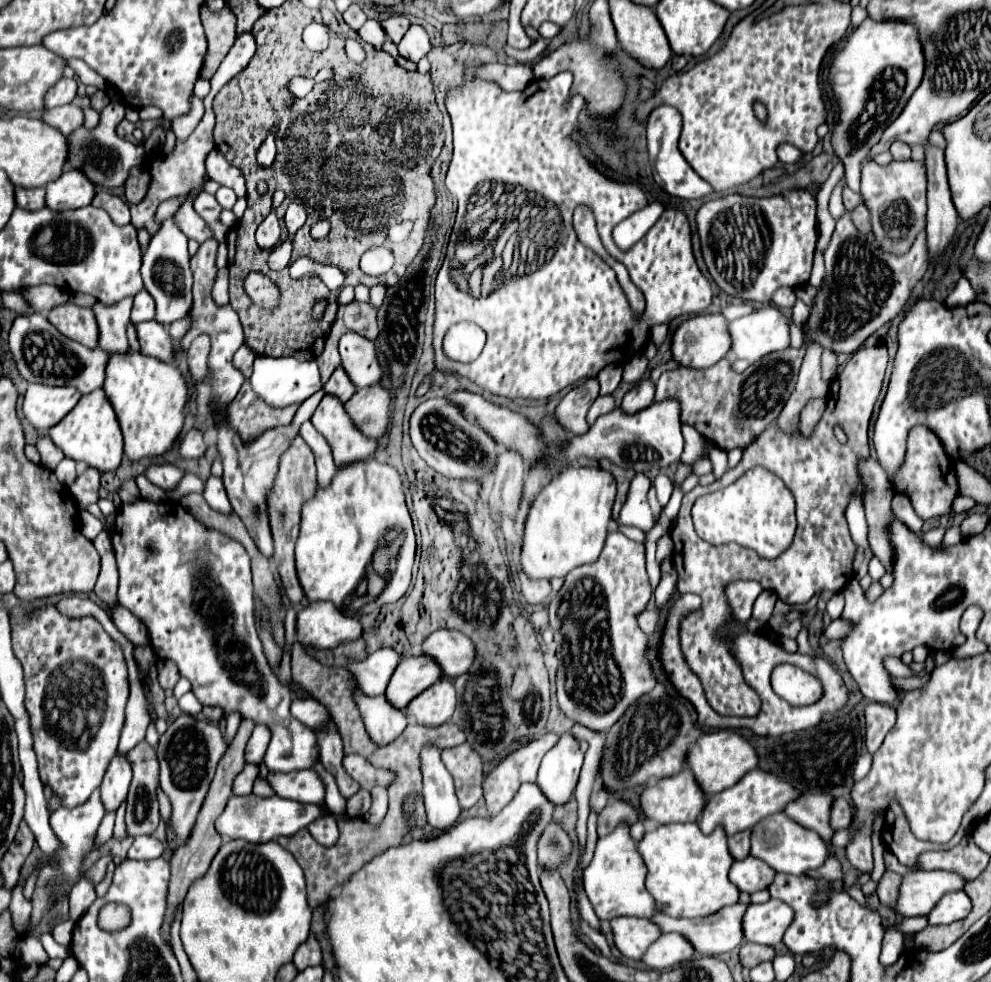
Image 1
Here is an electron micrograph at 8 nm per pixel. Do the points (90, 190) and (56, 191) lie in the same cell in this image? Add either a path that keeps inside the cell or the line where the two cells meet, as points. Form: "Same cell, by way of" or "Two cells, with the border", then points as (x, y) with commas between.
Same cell, by way of (58, 193)

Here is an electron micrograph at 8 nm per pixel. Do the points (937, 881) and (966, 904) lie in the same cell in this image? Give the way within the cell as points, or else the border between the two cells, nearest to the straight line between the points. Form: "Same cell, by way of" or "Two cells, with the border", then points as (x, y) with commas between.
Two cells, with the border (927, 916), (930, 914), (930, 911), (932, 911), (933, 906), (936, 906), (936, 903), (940, 901), (940, 899), (946, 893), (964, 890)

